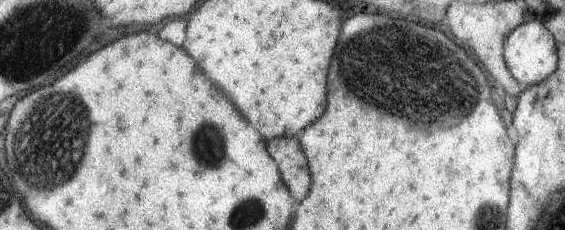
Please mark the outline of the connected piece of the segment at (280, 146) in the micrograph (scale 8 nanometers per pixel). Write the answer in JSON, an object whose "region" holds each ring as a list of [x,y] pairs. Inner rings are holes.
{"region":[[[297,137],[271,139],[267,141],[267,151],[279,165],[281,177],[287,183],[291,195],[297,201],[305,199],[311,189],[311,173],[309,173],[307,157],[303,155],[299,139]]]}

